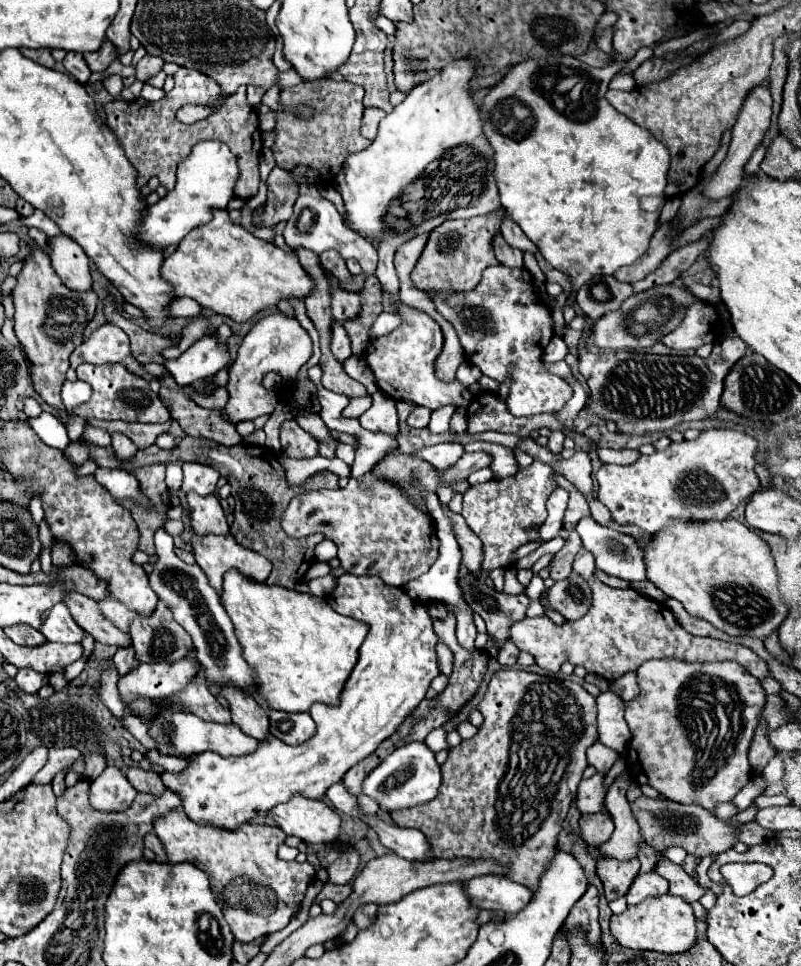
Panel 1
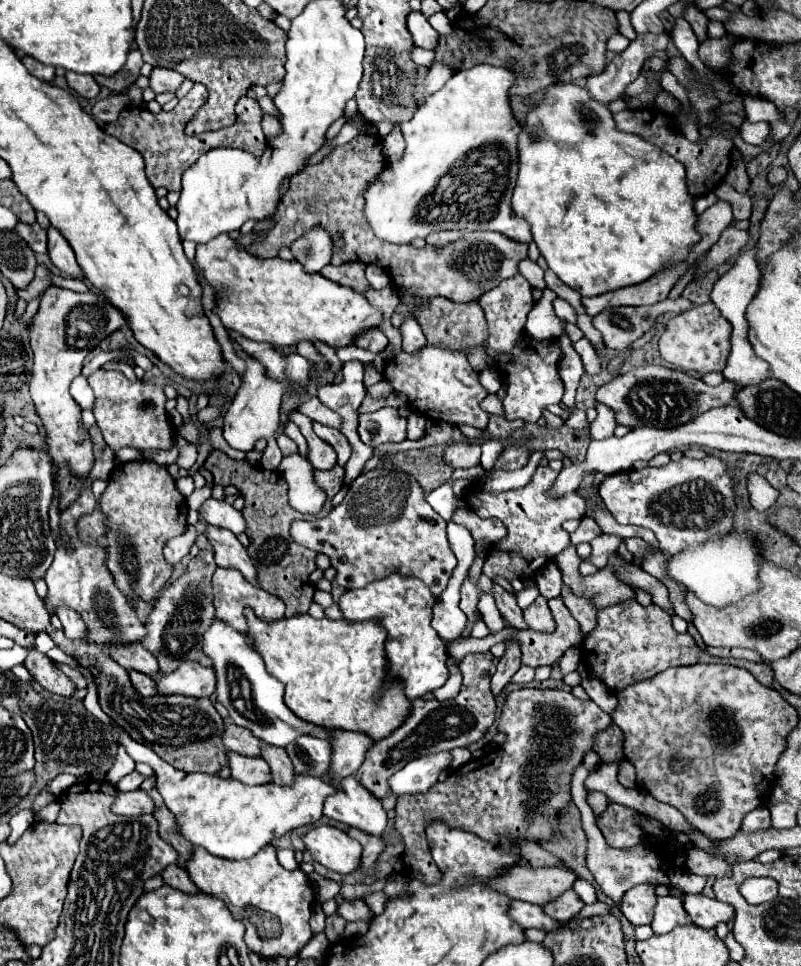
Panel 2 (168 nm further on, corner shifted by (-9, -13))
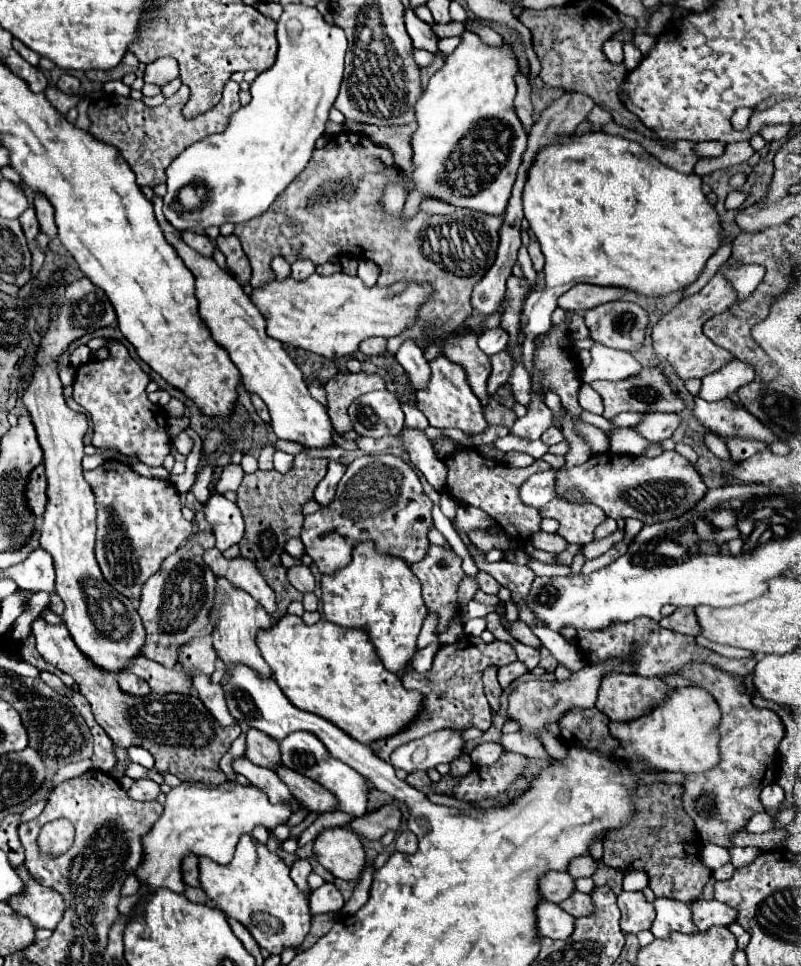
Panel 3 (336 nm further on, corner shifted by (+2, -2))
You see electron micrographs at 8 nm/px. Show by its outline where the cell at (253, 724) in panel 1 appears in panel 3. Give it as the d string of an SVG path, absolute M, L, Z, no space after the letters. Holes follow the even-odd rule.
M287 767L277 769L277 775L291 789L295 799L299 799L299 803L307 811L311 811L311 813L329 813L329 811L337 811L339 809L337 797L331 795L319 783L315 783L315 781L311 781L311 779L291 771L291 769L287 769Z

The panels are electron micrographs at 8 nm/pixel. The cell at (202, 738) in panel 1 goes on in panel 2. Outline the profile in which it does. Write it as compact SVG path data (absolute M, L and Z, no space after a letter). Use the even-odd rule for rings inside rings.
M228 752L228 766L236 780L246 784L264 784L270 782L270 766L260 756L244 756L238 752Z

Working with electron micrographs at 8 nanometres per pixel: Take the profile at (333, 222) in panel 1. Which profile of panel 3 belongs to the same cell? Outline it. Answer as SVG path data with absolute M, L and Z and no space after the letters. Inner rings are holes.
M295 261L291 265L291 277L295 281L305 281L307 277L311 277L315 273L315 265L311 265L311 261Z

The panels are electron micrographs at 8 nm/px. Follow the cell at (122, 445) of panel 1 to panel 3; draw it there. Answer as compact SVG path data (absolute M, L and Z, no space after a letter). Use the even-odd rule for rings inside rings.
M107 461L93 471L85 471L85 481L97 497L99 537L95 557L103 577L121 595L129 599L141 597L145 581L155 575L163 559L175 553L193 533L193 523L181 515L179 491L171 481L139 477L119 461Z

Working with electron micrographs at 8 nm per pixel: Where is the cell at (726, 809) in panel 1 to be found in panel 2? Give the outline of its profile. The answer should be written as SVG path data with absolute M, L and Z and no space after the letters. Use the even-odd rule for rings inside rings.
M764 806L748 812L742 820L744 832L756 832L756 830L768 830L768 828L770 828L770 812Z

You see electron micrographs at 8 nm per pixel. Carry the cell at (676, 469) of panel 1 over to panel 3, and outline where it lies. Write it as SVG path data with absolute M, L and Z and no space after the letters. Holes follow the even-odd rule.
M613 451L595 453L583 465L559 469L555 495L567 497L569 491L581 493L589 503L601 507L611 519L635 517L643 523L659 523L689 511L707 491L695 467L677 451L663 451L659 457L631 457Z

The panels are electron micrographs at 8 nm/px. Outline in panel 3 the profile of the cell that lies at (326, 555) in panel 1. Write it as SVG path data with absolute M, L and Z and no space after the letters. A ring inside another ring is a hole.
M291 537L291 539L287 539L287 543L285 543L285 551L287 551L291 557L295 557L295 559L299 559L299 557L305 555L305 549L303 549L303 543L301 543L299 537Z

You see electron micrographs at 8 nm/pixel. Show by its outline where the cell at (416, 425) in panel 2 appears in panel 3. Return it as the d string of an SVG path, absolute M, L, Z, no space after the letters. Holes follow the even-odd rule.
M403 405L403 411L405 411L405 425L407 427L413 427L413 429L427 429L429 423L427 423L427 417L413 405Z

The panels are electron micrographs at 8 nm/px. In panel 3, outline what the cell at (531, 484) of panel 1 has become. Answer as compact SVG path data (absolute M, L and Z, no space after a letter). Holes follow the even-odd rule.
M473 447L457 449L455 453L447 455L443 459L443 463L447 467L447 491L455 501L483 509L487 515L491 515L501 525L503 531L507 531L517 541L527 541L533 533L539 531L539 523L541 523L539 511L527 507L519 501L519 487L529 479L529 475L551 469L549 463L539 459L531 467L515 469L501 461L491 461L491 459L483 457Z

